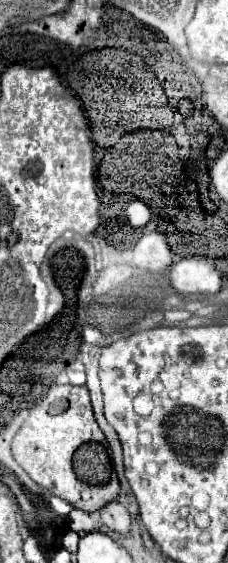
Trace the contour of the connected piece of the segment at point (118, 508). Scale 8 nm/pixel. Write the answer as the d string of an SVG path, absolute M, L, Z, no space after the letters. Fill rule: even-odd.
M118 500L102 506L100 508L100 518L102 518L102 524L108 526L110 530L128 536L128 532L130 532L130 514Z

